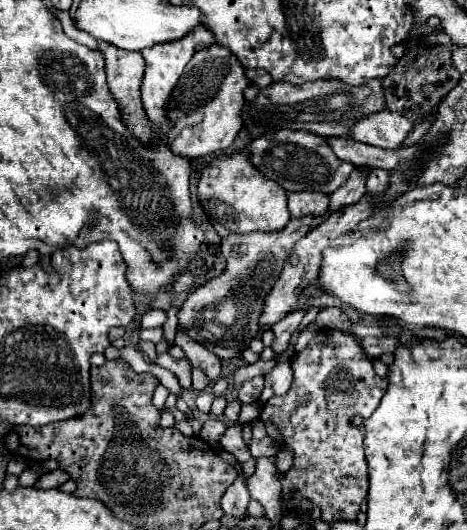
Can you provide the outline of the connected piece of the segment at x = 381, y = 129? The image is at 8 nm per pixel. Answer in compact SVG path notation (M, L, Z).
M384 110L356 122L352 126L350 136L358 142L366 142L384 150L398 150L402 148L412 128L414 128L414 122L410 122L406 116Z

